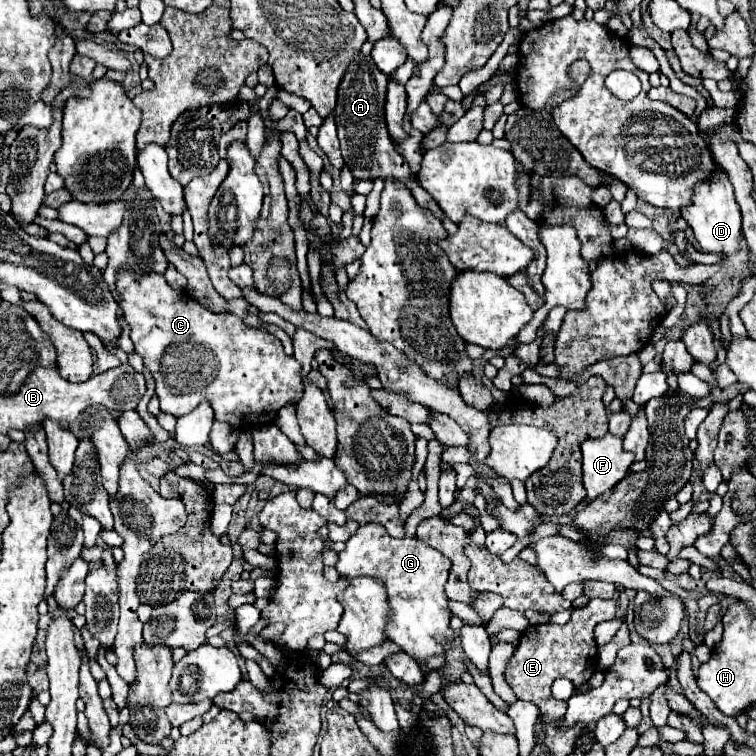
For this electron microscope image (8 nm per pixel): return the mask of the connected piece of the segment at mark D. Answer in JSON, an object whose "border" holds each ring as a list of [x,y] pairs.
{"border":[[[724,172],[714,174],[708,182],[694,188],[692,206],[686,210],[680,210],[682,218],[692,226],[694,238],[702,252],[716,254],[720,258],[730,258],[742,250],[742,220],[740,220],[740,208],[734,200],[734,190],[730,180]]]}

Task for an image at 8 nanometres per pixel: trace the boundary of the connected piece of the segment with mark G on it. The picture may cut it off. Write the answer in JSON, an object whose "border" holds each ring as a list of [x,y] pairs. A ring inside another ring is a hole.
{"border":[[[370,522],[360,526],[356,534],[346,542],[346,548],[338,552],[336,570],[346,578],[370,576],[386,586],[392,618],[386,626],[388,638],[404,652],[414,656],[422,666],[422,672],[428,674],[430,670],[426,666],[426,660],[432,656],[448,654],[454,640],[454,630],[450,628],[450,600],[444,594],[450,564],[450,558],[430,548],[428,544],[416,538],[392,538],[382,524]],[[438,634],[444,636],[444,642],[436,640]]]}

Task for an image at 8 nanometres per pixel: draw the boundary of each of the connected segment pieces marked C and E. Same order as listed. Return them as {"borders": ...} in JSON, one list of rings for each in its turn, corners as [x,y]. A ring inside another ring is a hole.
{"borders":[[[[128,270],[118,272],[118,292],[122,298],[122,314],[130,324],[130,338],[134,350],[142,356],[144,366],[150,370],[156,382],[156,394],[160,398],[160,410],[176,418],[194,410],[202,402],[210,402],[214,418],[226,422],[232,428],[256,428],[272,424],[278,410],[284,404],[296,404],[302,398],[300,364],[286,356],[282,342],[266,330],[254,330],[234,314],[212,314],[200,306],[186,292],[178,292],[168,286],[162,274],[134,276]]],[[[616,598],[610,600],[590,600],[584,608],[572,610],[570,622],[564,626],[558,624],[536,624],[528,626],[516,652],[512,654],[506,668],[506,682],[518,696],[518,700],[530,700],[540,708],[540,716],[546,720],[562,718],[566,712],[566,702],[560,702],[550,696],[550,686],[556,678],[570,678],[574,686],[582,686],[596,672],[598,646],[594,642],[594,626],[604,620],[612,620],[616,614]],[[552,646],[556,654],[552,654]]]]}

